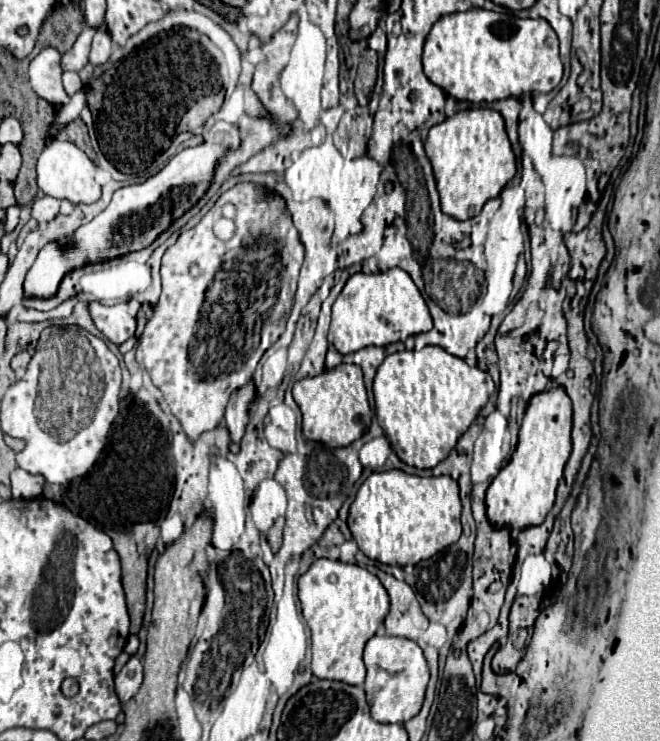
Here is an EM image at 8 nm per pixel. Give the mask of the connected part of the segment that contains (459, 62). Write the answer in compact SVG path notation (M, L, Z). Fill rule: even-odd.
M472 8L468 12L454 12L442 16L430 30L424 44L424 74L432 84L442 88L448 96L468 102L496 102L504 98L520 98L530 92L550 92L562 80L562 62L558 54L558 36L544 18L516 18L512 12L488 12Z

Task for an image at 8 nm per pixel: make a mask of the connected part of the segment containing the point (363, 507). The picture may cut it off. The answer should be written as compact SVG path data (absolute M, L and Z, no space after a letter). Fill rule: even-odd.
M402 470L370 474L350 506L348 528L358 548L376 562L388 566L418 564L432 558L438 550L458 542L462 502L458 482L450 476L410 476Z

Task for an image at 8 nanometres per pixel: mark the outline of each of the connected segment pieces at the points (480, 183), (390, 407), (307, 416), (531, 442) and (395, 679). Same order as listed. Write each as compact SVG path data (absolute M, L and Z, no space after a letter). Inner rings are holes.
M488 108L464 110L432 126L426 140L426 156L434 168L442 212L454 220L478 216L482 206L500 196L502 188L516 174L516 158L504 128L504 118L500 112Z
M440 346L396 352L384 358L374 378L376 416L394 452L408 466L430 470L440 464L494 392L490 374L468 366Z
M340 364L338 368L324 370L320 376L298 380L292 394L302 410L302 432L308 440L322 442L330 448L350 446L370 426L372 410L368 406L362 370L356 364Z
M562 386L538 392L524 414L516 450L486 492L488 518L496 526L526 528L542 524L554 504L556 486L572 450L572 400Z
M372 636L364 648L364 664L368 670L366 696L370 714L376 722L404 724L420 712L430 672L426 658L416 642L394 636Z

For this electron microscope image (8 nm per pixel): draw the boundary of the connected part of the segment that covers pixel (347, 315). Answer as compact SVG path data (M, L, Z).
M390 268L378 274L354 274L348 278L332 306L328 342L332 342L340 354L352 354L366 346L404 342L408 336L428 330L432 330L432 318L420 290L404 270Z

